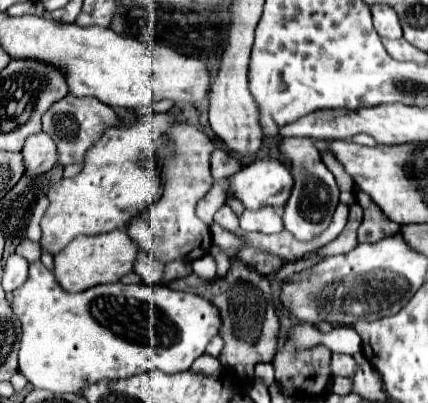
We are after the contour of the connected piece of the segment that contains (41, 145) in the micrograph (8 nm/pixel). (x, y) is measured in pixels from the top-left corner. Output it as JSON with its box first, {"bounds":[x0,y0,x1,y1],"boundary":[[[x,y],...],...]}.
{"bounds":[22,132,58,178],"boundary":[[[38,132],[28,136],[24,148],[22,148],[24,164],[26,164],[26,174],[32,178],[48,172],[56,162],[58,162],[58,152],[54,140],[46,132]]]}

